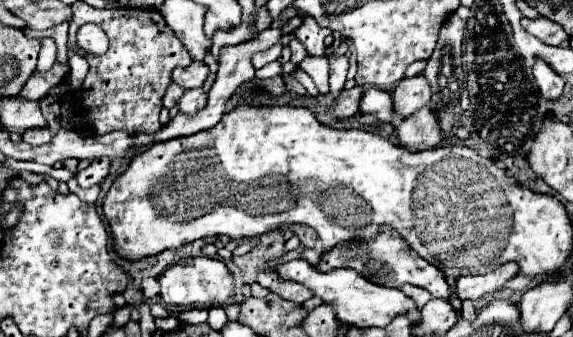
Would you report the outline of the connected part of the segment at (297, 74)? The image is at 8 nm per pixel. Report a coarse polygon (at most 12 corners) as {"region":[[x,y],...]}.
{"region":[[300,68],[292,76],[306,88],[311,96],[319,91],[312,79]]}

